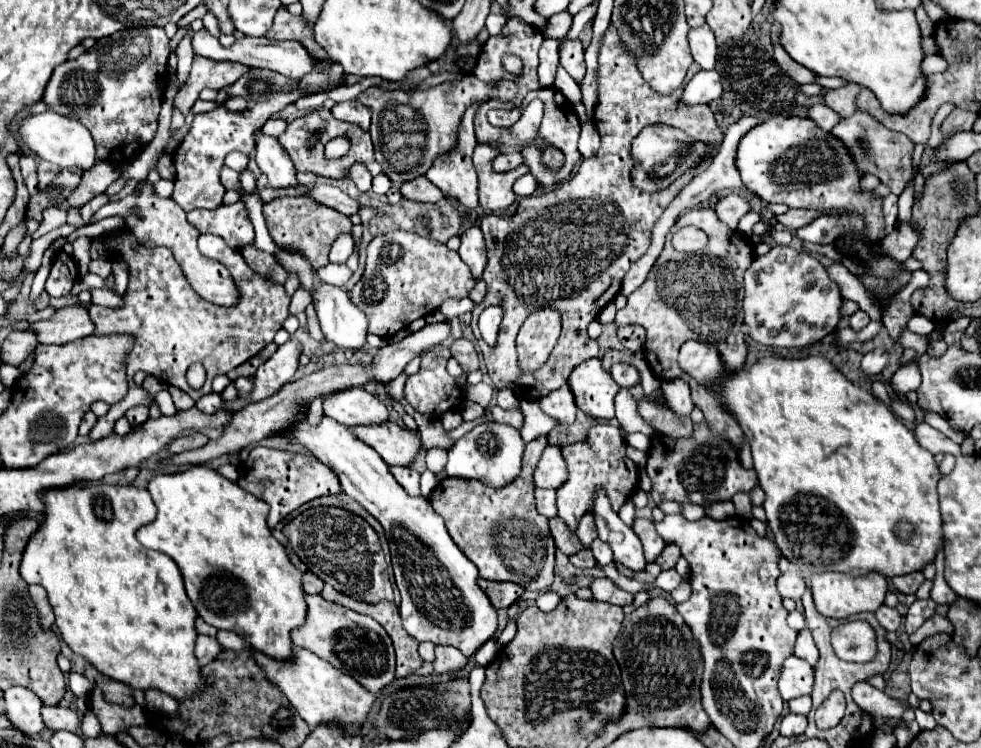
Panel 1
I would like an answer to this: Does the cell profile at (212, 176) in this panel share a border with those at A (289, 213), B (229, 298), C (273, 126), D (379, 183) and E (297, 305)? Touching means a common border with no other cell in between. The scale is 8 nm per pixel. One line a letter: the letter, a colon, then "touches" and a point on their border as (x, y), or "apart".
A: apart
B: touches (178, 205)
C: touches (265, 122)
D: apart
E: apart

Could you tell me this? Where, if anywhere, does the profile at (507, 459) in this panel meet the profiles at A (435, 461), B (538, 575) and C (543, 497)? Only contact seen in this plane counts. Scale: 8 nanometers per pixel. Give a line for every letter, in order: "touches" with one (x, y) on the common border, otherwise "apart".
A: touches (446, 461)
B: touches (488, 485)
C: apart

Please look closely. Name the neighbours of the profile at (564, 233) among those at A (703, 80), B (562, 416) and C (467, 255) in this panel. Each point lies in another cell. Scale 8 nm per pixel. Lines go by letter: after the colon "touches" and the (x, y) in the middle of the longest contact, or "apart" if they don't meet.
A: touches (680, 97)
B: touches (552, 391)
C: touches (486, 250)

